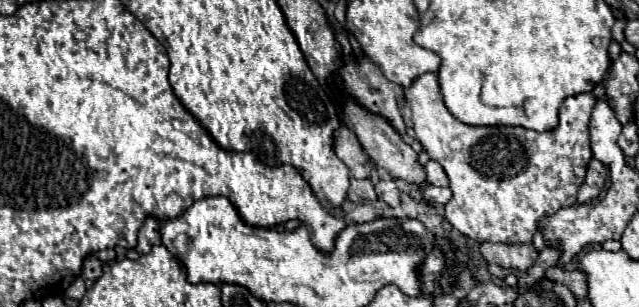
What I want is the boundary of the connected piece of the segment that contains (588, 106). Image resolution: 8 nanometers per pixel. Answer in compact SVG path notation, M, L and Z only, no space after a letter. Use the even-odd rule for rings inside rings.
M423 74L407 88L407 100L413 112L415 138L423 144L431 160L439 162L449 178L453 192L445 204L445 218L461 234L479 242L529 244L537 232L537 220L555 214L559 208L569 208L577 202L579 186L585 180L585 170L591 160L589 148L589 118L597 104L593 94L577 94L561 104L561 122L549 132L535 132L521 126L469 126L457 120L445 106L437 74Z

